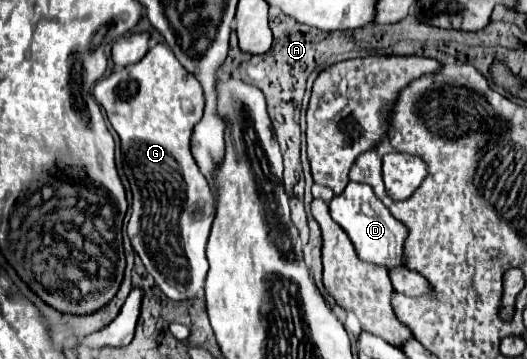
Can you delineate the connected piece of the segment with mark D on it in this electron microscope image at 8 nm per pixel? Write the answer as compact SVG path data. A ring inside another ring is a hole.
M349 182L343 194L335 196L329 204L331 218L347 232L351 238L355 252L359 260L383 266L387 270L393 270L395 266L405 266L405 250L403 242L407 240L407 228L403 222L393 218L393 214L387 210L387 206L375 196L373 188L359 182Z

